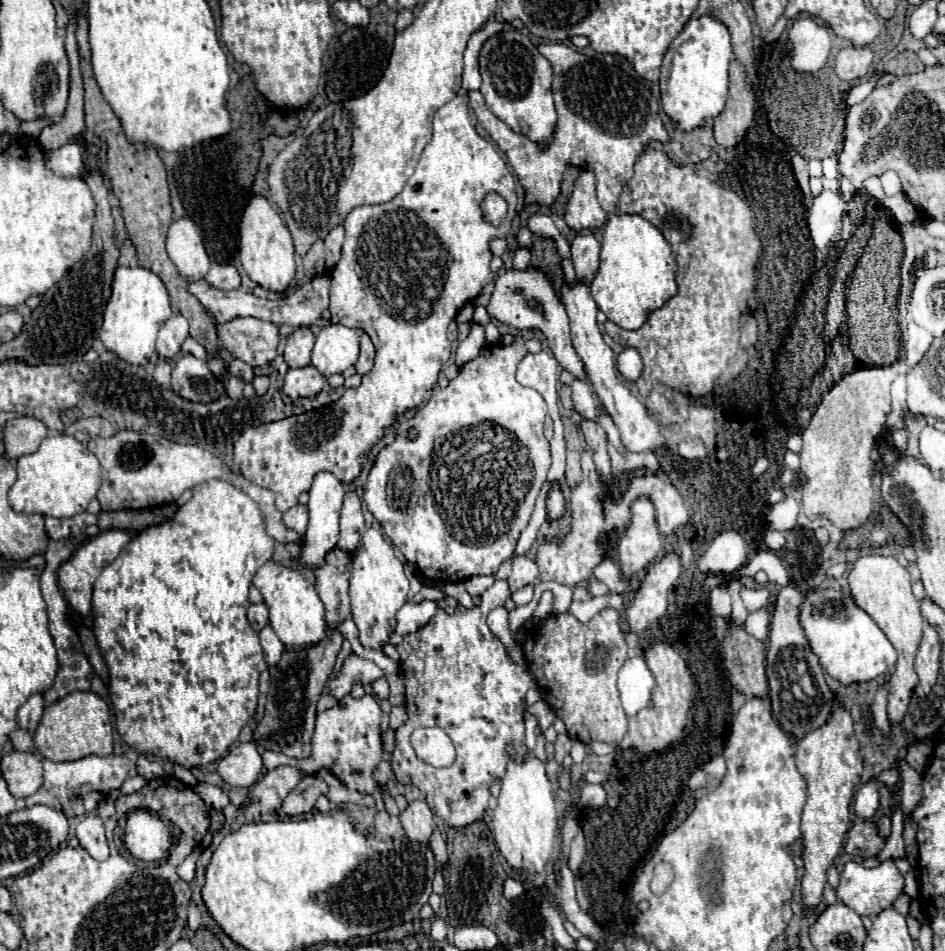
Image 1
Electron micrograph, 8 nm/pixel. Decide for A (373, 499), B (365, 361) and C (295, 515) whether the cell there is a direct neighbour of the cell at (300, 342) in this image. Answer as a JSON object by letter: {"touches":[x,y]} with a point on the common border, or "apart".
{"A":"apart","B":"apart","C":"apart"}

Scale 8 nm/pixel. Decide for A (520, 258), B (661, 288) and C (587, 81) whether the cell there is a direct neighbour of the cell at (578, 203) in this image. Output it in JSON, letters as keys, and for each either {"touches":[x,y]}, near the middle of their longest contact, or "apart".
{"A":"apart","B":{"touches":[605,222]},"C":{"touches":[596,189]}}

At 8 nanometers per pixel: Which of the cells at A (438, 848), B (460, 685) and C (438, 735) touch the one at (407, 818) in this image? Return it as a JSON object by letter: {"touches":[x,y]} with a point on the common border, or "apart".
{"A":{"touches":[431,833]},"B":{"touches":[430,807]},"C":"apart"}

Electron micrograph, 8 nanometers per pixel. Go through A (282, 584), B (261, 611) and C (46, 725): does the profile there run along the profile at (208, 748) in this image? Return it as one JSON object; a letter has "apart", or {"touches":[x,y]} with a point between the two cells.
{"A":{"touches":[258,569]},"B":{"touches":[248,621]},"C":{"touches":[111,710]}}

